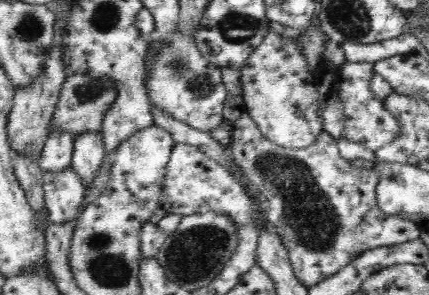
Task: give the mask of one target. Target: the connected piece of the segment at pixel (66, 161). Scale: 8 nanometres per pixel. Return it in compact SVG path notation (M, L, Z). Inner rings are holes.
M50 132L38 164L43 172L66 172L72 166L73 152L74 138L70 132Z

